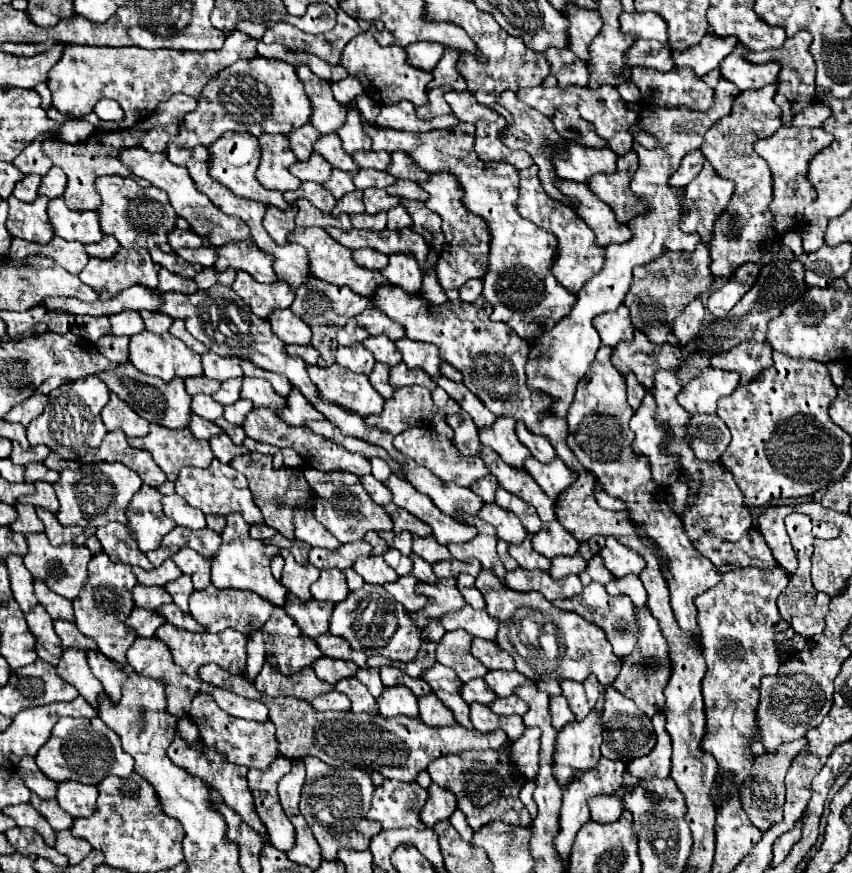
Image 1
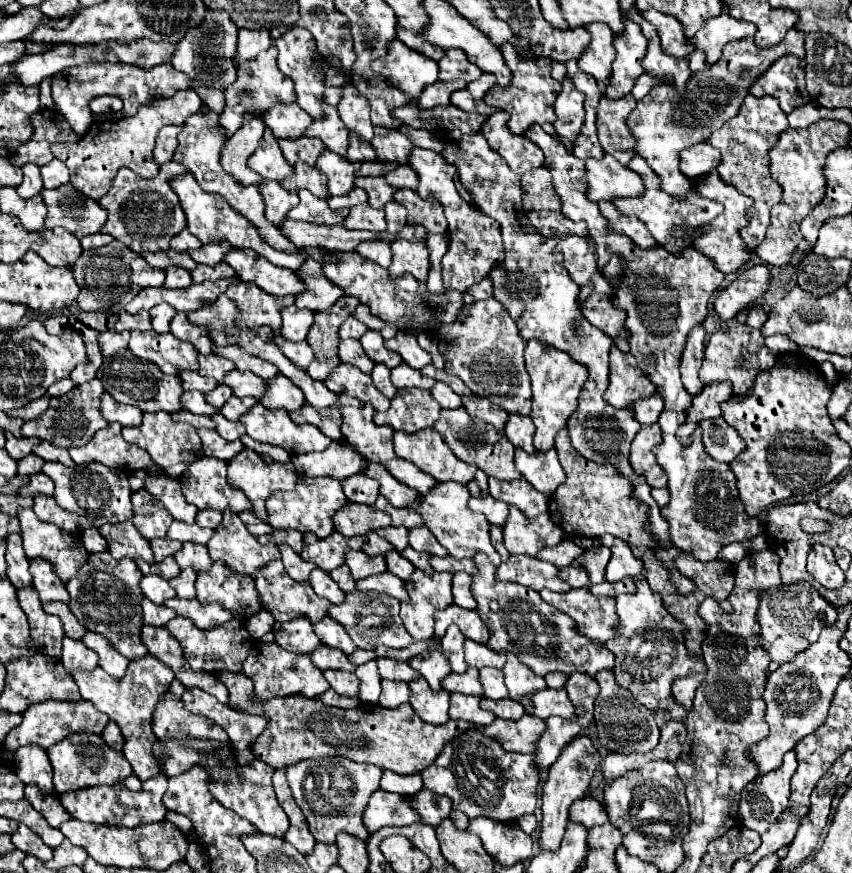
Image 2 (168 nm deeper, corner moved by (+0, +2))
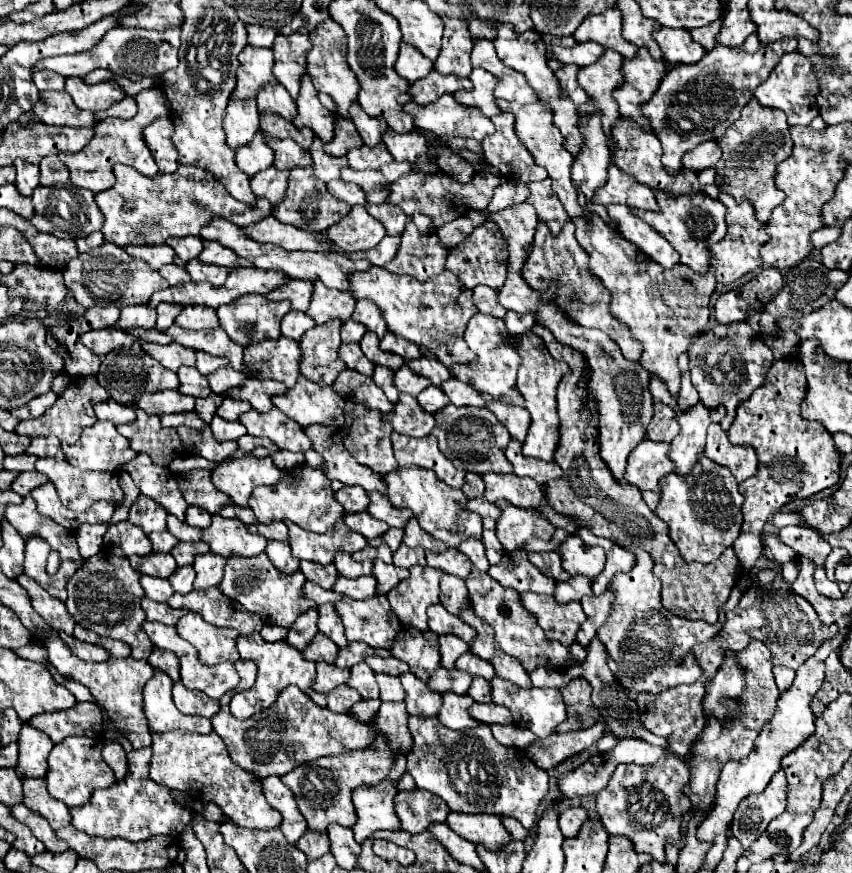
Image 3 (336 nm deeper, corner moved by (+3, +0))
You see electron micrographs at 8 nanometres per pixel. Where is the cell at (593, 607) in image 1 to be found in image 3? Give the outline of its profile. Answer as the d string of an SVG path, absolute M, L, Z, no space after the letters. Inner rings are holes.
M522 593L520 603L528 613L538 619L538 625L544 629L548 641L560 641L564 647L570 647L576 639L576 631L584 623L586 615L582 605L566 603L560 605L550 595L536 595L536 593Z

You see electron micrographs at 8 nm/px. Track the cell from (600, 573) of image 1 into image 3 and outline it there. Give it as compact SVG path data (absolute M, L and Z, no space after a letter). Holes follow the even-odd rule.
M568 535L556 549L556 553L562 557L562 567L572 577L586 575L594 579L602 571L606 561L602 547L590 547L578 535Z

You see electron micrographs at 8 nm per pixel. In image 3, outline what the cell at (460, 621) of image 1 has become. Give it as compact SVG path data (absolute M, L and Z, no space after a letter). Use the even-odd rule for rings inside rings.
M440 603L432 605L428 609L428 629L436 635L456 635L462 641L470 643L474 639L474 633L468 625L464 625L464 621L460 621L456 615L450 615Z

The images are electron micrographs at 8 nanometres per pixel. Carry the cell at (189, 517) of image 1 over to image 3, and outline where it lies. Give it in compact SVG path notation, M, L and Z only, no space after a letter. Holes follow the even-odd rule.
M140 453L124 465L124 471L130 473L142 495L160 503L178 519L184 519L188 503L184 503L184 497L180 495L180 489L176 485L176 475L168 467L154 465L148 455Z

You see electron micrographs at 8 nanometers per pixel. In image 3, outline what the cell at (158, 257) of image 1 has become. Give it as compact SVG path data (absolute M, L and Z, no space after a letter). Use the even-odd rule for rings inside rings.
M162 243L162 245L128 245L124 249L128 251L128 255L136 255L136 259L144 259L150 267L156 267L156 269L172 263L172 259L174 259L174 251L166 243Z

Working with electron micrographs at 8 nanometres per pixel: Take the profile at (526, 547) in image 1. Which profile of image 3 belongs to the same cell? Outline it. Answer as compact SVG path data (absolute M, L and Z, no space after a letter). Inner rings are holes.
M498 501L496 505L502 509L500 519L496 521L496 535L506 551L520 549L530 537L536 537L538 533L544 541L554 535L552 523L548 523L536 509L520 509L508 501Z

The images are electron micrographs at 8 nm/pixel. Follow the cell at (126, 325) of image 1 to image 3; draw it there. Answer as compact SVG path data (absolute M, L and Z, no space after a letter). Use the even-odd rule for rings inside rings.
M146 305L124 307L120 313L120 319L116 321L116 327L120 327L120 329L128 329L128 327L150 329L154 325L156 325L156 311Z

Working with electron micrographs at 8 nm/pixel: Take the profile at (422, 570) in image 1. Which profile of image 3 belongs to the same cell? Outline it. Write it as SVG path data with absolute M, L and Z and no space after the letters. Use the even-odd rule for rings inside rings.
M404 543L396 549L394 553L394 565L398 567L412 567L412 565L426 565L426 559L424 559L424 549L422 547L406 547Z

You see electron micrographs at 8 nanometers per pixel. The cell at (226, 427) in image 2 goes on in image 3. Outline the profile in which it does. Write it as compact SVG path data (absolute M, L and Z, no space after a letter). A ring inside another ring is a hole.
M214 415L210 427L212 427L212 433L218 441L236 441L242 435L246 435L246 427L242 423L238 423L238 421L228 423L228 421L220 419L218 415Z

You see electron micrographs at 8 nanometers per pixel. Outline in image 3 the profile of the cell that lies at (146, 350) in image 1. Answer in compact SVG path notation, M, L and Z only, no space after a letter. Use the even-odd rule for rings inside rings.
M142 343L144 351L148 351L148 355L152 355L154 359L160 359L160 363L164 363L164 367L168 367L170 371L178 371L182 365L194 365L196 363L196 351L192 351L190 347L182 347L178 343L172 345L156 345L156 343Z

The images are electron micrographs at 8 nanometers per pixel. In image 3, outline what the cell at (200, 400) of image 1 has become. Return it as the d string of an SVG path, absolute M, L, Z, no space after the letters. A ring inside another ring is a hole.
M160 391L156 395L140 395L132 405L146 411L148 415L166 415L194 411L194 403L196 399L180 395L178 391Z

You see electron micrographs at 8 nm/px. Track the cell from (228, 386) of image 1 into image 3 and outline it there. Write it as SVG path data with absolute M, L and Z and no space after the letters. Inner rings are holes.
M210 393L208 399L196 399L196 407L194 407L194 411L196 411L196 415L198 415L204 423L210 423L212 417L214 417L214 413L216 413L216 407L218 407L222 401L224 401L222 395Z

